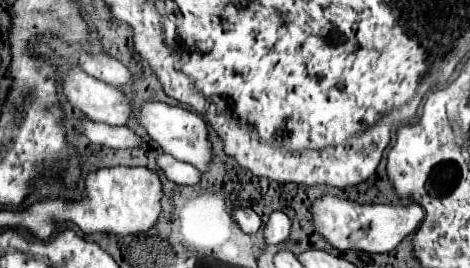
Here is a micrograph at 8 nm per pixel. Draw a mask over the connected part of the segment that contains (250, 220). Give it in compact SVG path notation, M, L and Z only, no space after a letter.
M234 209L232 217L240 225L240 229L248 235L254 235L262 227L262 219L252 209Z

